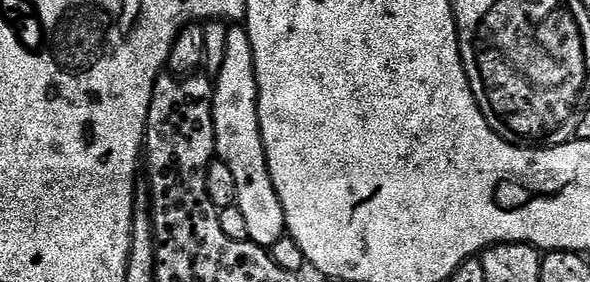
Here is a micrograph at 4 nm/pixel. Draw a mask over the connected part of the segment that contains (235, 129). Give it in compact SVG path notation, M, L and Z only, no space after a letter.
M228 26L225 61L214 76L215 96L211 102L211 116L215 130L215 153L218 162L229 165L237 185L235 206L241 209L249 229L249 240L264 249L277 245L287 235L285 209L277 197L273 177L265 157L259 124L259 86L255 76L253 41L249 41L246 26Z

